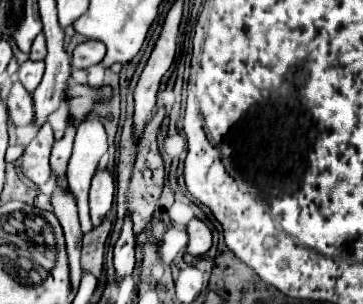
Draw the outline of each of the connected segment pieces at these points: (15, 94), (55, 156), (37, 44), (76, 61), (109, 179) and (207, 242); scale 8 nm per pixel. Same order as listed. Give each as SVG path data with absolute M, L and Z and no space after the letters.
M15 82L9 98L7 98L7 108L11 114L11 122L15 126L29 126L35 122L35 112L33 112L33 96L31 92L25 90L21 82Z
M67 118L67 128L65 128L65 136L55 142L53 152L51 152L51 174L55 178L61 180L61 184L65 186L65 168L71 156L71 148L73 148L73 138L75 138L75 124L71 118Z
M39 34L33 42L33 48L31 48L31 54L29 58L31 60L43 60L47 54L47 48L45 48L45 34Z
M87 40L73 50L73 66L75 68L91 68L103 60L105 52L107 52L107 48L101 40Z
M97 168L93 174L91 192L89 192L89 208L91 208L93 226L101 224L101 220L109 214L113 206L113 196L115 196L113 174L107 168Z
M193 218L187 224L187 234L189 234L187 252L193 254L193 256L207 254L209 248L213 246L213 232L211 232L211 228L203 220L199 220L199 218Z

